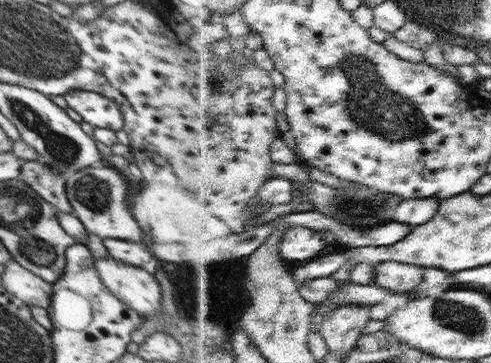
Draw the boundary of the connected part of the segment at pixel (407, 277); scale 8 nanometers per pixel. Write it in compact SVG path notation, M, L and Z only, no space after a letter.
M385 261L377 266L377 283L386 289L409 293L424 283L423 265Z

